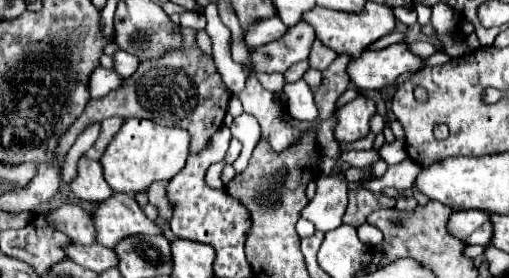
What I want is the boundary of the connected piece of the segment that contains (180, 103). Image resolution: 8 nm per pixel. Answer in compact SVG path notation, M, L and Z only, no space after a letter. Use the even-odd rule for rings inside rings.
M181 28L181 48L169 50L169 54L163 54L161 58L151 58L139 64L137 72L129 76L121 88L109 92L105 98L93 100L87 104L85 112L77 118L77 122L65 132L65 136L59 140L57 154L61 158L69 152L79 132L93 120L101 122L111 116L121 118L149 118L163 126L177 126L183 130L189 130L191 144L189 154L199 154L205 150L209 138L223 126L223 118L227 114L231 92L223 84L219 72L215 70L213 58L203 54L195 44L195 30L193 28Z

